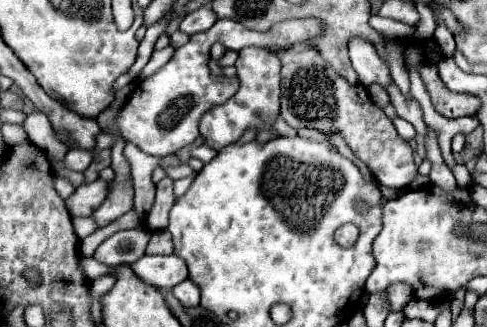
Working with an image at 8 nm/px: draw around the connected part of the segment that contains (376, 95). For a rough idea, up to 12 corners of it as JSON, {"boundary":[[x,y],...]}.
{"boundary":[[372,84],[367,88],[372,101],[380,108],[389,102],[383,87]]}

